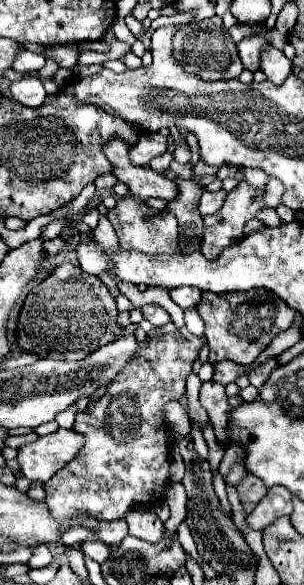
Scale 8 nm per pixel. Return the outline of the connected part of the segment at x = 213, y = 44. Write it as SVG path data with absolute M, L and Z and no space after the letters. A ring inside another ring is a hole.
M218 16L208 18L200 24L186 24L174 38L174 54L184 70L194 72L202 80L230 80L238 78L244 70L236 44L230 40L228 30L222 26L222 18Z

